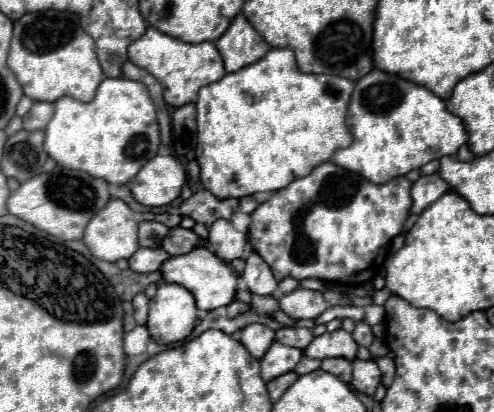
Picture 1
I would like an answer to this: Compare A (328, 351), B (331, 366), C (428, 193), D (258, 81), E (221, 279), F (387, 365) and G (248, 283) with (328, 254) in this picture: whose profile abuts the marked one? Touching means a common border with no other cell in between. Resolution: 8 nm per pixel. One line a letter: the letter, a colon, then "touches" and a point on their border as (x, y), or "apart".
A: apart
B: apart
C: touches (410, 198)
D: touches (302, 177)
E: apart
F: apart
G: touches (266, 263)

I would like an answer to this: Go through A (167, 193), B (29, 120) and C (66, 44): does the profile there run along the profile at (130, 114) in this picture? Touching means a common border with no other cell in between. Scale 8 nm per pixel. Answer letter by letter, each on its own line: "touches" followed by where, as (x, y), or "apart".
A: touches (142, 167)
B: touches (50, 116)
C: touches (78, 99)

